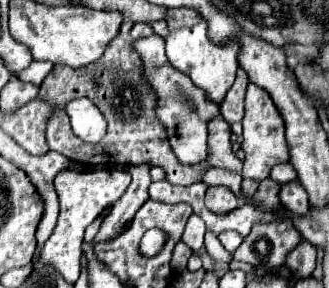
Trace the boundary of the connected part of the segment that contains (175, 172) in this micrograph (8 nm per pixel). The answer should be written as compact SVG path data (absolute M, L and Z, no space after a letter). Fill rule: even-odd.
M119 35L107 45L103 57L97 63L91 63L81 69L73 69L67 65L55 65L53 71L41 83L39 95L45 101L57 103L57 105L63 105L75 97L89 97L107 119L107 133L101 139L101 143L95 147L81 141L79 137L75 137L75 133L69 125L69 117L63 111L59 111L47 123L49 149L69 157L71 161L87 165L87 163L95 161L95 155L107 153L115 163L123 163L123 165L151 163L151 165L161 167L165 171L167 181L171 181L175 185L197 183L199 173L205 173L209 167L231 169L231 171L241 171L241 167L243 167L243 163L231 151L231 127L221 115L208 123L208 155L205 161L197 163L197 165L181 165L179 163L175 153L169 149L169 139L167 139L165 127L161 127L161 121L157 121L157 115L155 115L157 93L143 77L141 57L133 49L133 45L125 43Z

